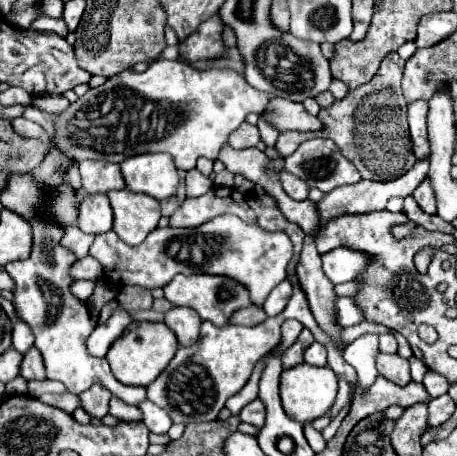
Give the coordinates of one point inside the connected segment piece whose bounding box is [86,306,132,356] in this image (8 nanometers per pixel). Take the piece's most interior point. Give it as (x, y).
(99, 341)

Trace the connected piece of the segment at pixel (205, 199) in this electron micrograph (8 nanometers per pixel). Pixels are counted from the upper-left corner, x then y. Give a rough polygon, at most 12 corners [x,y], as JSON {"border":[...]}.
{"border":[[212,188],[186,198],[172,228],[196,228],[220,214],[256,222],[236,188]]}

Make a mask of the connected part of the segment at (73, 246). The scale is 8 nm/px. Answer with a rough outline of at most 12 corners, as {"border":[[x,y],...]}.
{"border":[[68,226],[62,246],[88,256],[94,236],[84,234],[78,226]]}

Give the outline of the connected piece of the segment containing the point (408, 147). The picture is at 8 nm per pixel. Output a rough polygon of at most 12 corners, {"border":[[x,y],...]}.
{"border":[[382,60],[368,84],[320,110],[324,130],[282,132],[286,158],[330,138],[362,178],[414,166],[404,60]]}

